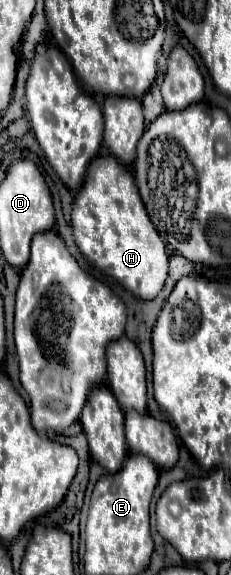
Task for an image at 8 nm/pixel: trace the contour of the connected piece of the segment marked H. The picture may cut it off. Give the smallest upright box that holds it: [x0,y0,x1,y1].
[72,154,168,300]

